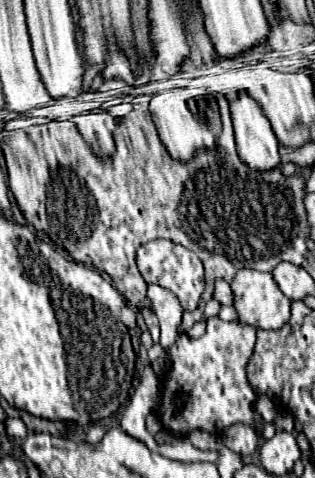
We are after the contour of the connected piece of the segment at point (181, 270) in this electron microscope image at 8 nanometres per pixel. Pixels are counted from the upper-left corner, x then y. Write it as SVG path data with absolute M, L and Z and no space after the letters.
M160 238L156 242L146 242L136 250L136 264L138 264L138 270L140 270L142 278L148 284L164 286L166 290L176 294L178 302L182 304L185 311L196 309L198 300L200 300L202 292L204 292L204 268L202 268L200 258L192 250L180 246L180 244L172 242L172 240Z

